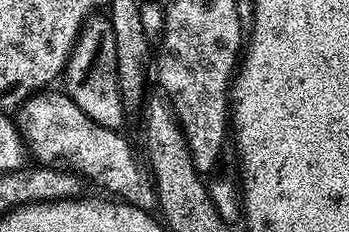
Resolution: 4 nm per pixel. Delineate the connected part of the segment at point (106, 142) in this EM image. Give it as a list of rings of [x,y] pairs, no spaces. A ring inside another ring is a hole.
[[[37,93],[19,104],[20,119],[18,115],[18,126],[20,134],[24,137],[24,142],[30,148],[33,156],[37,155],[39,162],[44,165],[59,167],[66,171],[73,171],[75,175],[83,177],[85,180],[97,179],[108,192],[117,200],[134,205],[143,211],[155,212],[157,210],[157,189],[156,181],[153,179],[151,170],[145,164],[140,164],[138,156],[132,152],[132,147],[123,138],[121,132],[111,131],[86,117],[82,109],[67,93],[60,95],[44,95],[48,93]]]

